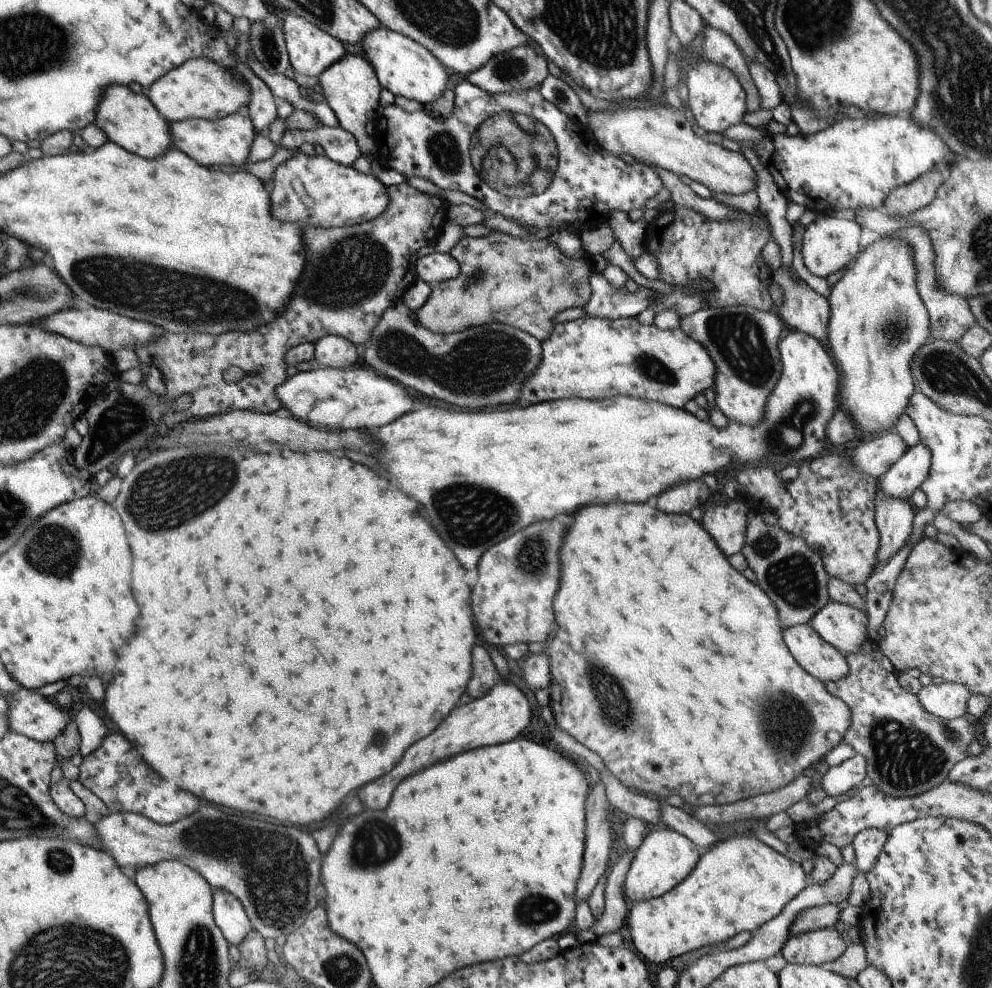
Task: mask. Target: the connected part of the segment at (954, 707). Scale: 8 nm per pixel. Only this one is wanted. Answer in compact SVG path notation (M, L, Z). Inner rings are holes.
M941 682L922 686L916 694L920 705L942 719L963 717L965 704L971 695L964 684Z

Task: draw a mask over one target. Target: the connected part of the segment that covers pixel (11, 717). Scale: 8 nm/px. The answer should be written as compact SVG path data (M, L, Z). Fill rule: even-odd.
M21 686L14 693L6 694L5 701L8 702L7 718L10 730L39 742L53 742L55 737L65 730L67 723L72 720L63 709L56 706L52 699L46 700Z

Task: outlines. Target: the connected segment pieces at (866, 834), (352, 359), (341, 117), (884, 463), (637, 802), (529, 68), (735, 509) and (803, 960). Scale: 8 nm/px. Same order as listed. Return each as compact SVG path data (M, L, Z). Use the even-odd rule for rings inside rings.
M871 827L855 834L850 844L855 854L854 864L859 872L866 873L872 868L877 855L885 844L888 832L889 830Z
M327 335L316 340L313 344L313 360L325 368L349 368L357 362L360 356L360 349L342 336Z
M345 53L337 62L334 62L318 76L321 96L332 110L339 127L349 132L357 143L359 152L370 160L371 174L377 178L381 164L376 160L376 146L370 135L365 133L365 122L374 118L379 109L379 90L381 86L371 68L371 65L360 54Z
M895 430L883 432L869 440L860 442L851 452L852 467L862 470L874 479L880 477L909 447Z
M600 772L600 781L606 788L608 803L622 815L623 818L641 818L649 824L659 824L660 808L657 798L637 792L623 786L613 775L604 776Z
M525 44L492 56L479 70L469 73L467 80L489 94L526 91L533 87L537 88L548 75L545 60L534 45Z
M733 500L727 506L709 506L699 523L726 557L743 548L749 506L743 500Z
M834 927L822 928L789 937L780 953L789 964L821 966L835 960L846 945L847 940Z

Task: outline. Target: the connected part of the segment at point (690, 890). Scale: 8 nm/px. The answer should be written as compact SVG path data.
M733 835L726 840L712 843L707 850L701 852L700 857L695 863L695 868L692 868L692 871L669 892L666 892L663 896L649 899L648 901L641 901L634 905L628 905L624 925L628 927L631 942L641 956L645 956L649 962L654 962L655 964L659 964L659 962L668 963L669 958L675 958L675 956L679 956L679 954L683 954L684 952L689 952L689 950L695 950L695 948L701 948L701 946L707 944L723 944L726 940L735 936L735 934L739 934L739 932L753 933L756 928L759 928L763 923L766 923L777 915L798 892L801 892L803 888L805 888L807 883L808 876L804 873L799 863L777 853L774 848L767 846L753 835Z

